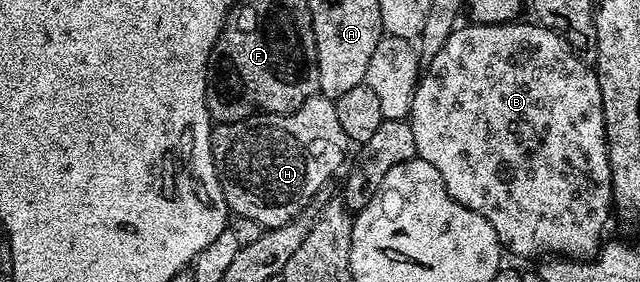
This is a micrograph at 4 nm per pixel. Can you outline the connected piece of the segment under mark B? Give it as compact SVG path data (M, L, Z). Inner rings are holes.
M512 21L510 23L471 23L463 27L456 26L441 51L433 58L431 64L425 67L419 79L419 84L413 97L413 105L409 122L413 129L416 156L422 162L433 165L437 169L439 180L445 189L461 205L473 209L497 233L500 244L507 247L515 255L523 259L540 257L566 257L569 259L589 259L598 252L604 242L603 230L607 227L607 215L612 214L611 201L611 174L609 173L609 157L607 156L607 138L603 124L603 110L601 109L601 89L594 70L582 63L580 56L567 46L556 31L538 22L523 23Z

